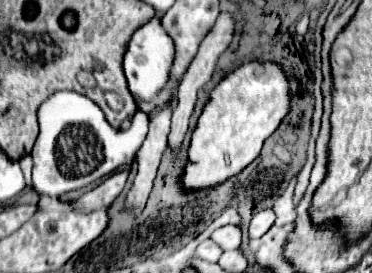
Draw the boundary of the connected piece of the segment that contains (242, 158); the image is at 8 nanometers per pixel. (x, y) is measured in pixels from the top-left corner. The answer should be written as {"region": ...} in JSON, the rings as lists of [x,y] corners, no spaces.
{"region":[[[244,63],[228,73],[210,93],[188,145],[188,163],[180,175],[184,191],[200,191],[222,185],[250,165],[264,141],[278,129],[290,109],[290,89],[282,67],[276,63]]]}

